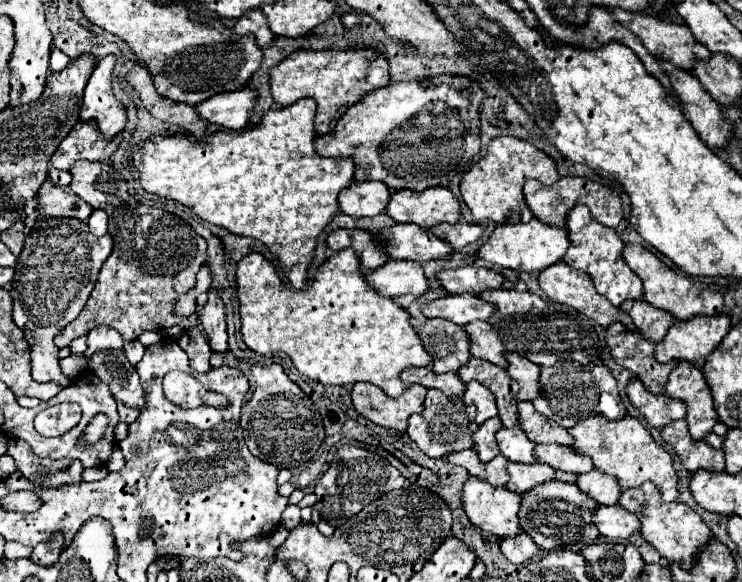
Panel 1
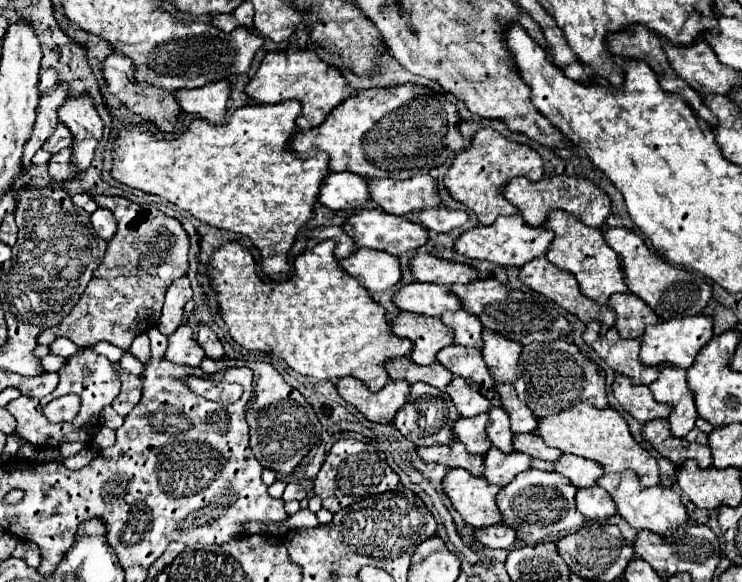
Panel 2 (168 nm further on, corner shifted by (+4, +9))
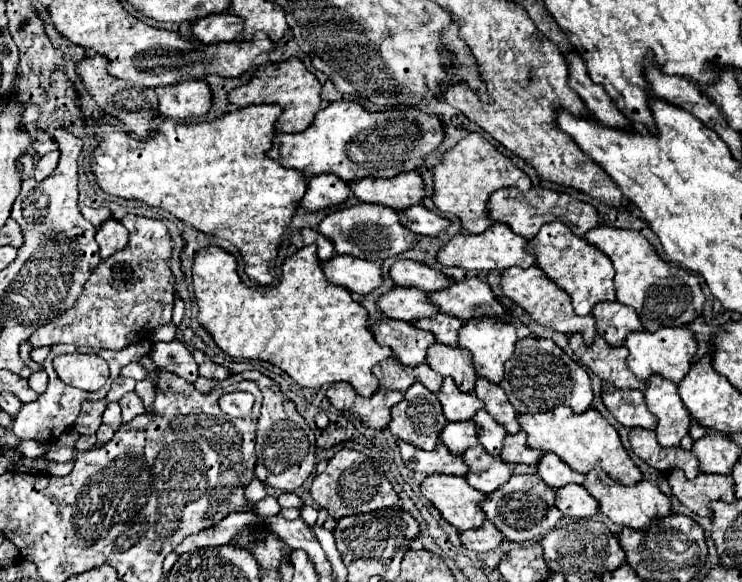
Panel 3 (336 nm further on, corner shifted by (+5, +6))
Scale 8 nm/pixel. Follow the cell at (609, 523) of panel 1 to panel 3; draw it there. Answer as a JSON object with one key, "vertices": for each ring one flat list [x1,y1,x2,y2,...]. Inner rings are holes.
{"vertices":[[567,484,559,488,555,504,571,518,593,518,599,512,597,500,581,484]]}

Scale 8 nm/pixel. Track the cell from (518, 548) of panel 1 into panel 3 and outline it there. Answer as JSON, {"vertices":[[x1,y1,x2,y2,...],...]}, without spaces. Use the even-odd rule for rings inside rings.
{"vertices":[[487,520,477,530,461,532,461,544,473,552,491,552,503,542,503,534]]}

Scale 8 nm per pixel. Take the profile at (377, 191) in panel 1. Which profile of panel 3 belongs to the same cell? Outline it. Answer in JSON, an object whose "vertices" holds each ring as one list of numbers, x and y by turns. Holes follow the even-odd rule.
{"vertices":[[313,176,309,178,307,192,299,206,305,210,325,210,343,204,349,194,349,182,339,180,337,176]]}

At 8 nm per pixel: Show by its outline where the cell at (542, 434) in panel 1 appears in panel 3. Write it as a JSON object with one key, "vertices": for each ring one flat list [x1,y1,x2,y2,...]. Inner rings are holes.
{"vertices":[[479,378,475,384,475,394,479,400,485,402,485,410,505,426,509,434,517,434,521,430,519,426,519,414,507,400,505,390,499,384,493,384,489,380]]}

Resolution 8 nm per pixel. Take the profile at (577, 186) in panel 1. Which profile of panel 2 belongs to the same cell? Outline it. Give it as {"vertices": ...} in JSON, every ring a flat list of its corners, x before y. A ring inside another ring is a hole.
{"vertices":[[568,175,546,177,536,183,528,181,526,177,516,177,504,187,504,197,522,213,524,223,530,227,542,227,546,221,546,215,552,209,562,209,574,215,576,219,580,219,588,227,602,227,610,215,610,197,606,193,594,187,588,179,578,179]]}

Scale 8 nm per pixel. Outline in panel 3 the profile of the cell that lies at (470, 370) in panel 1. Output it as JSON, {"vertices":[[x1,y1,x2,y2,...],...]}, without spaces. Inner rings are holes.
{"vertices":[[433,344,427,352,427,364,443,378,451,376,461,392,473,392,477,374,471,362,471,352,445,344]]}

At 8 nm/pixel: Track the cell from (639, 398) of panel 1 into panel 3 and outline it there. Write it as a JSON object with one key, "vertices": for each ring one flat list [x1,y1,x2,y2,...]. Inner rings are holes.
{"vertices":[[613,384,605,386,601,390,603,404,611,410,611,414,617,418,619,424,635,428,647,428,653,430,657,424,657,418,651,416,649,408,645,406,645,396,639,390,619,390]]}

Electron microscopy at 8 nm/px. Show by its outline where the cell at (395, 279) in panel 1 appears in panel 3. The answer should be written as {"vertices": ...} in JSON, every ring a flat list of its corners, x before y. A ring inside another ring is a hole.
{"vertices":[[333,256,329,262,323,264,323,272,329,282,343,286,355,294,369,294,375,288,383,284,383,274,381,274,381,264,379,262,369,262,361,260,355,256]]}

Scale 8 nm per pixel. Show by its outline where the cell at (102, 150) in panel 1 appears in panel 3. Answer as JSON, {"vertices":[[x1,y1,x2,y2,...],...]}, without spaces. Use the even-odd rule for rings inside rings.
{"vertices":[[43,132,43,134,37,136,37,140,33,142,33,148,39,152,39,156,49,154,49,152,53,152,53,150,59,150,57,142,55,142,55,140,51,138,51,134,47,134,47,132]]}

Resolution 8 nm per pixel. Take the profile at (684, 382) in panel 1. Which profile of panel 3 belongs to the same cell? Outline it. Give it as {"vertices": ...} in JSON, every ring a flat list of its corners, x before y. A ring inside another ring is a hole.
{"vertices":[[653,374,645,390,645,402,659,420,655,430,657,442,665,448,679,446,679,440,689,432,691,416,677,394,677,384,661,374]]}

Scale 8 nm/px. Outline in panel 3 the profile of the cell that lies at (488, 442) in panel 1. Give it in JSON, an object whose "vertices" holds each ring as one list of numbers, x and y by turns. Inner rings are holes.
{"vertices":[[473,420,469,422,449,422,443,428,441,440,447,444,447,448,453,454,463,454,467,448,477,446,477,424]]}

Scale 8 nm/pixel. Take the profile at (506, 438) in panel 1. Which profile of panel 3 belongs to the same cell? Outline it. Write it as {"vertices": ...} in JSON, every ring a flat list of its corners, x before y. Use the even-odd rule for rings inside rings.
{"vertices":[[479,410,473,420,477,424,477,436,479,436,479,442,483,444,483,448,487,452,491,452,491,456,499,456,501,448,503,448,503,440,507,436,503,424,499,424,495,418,491,418,483,410]]}

